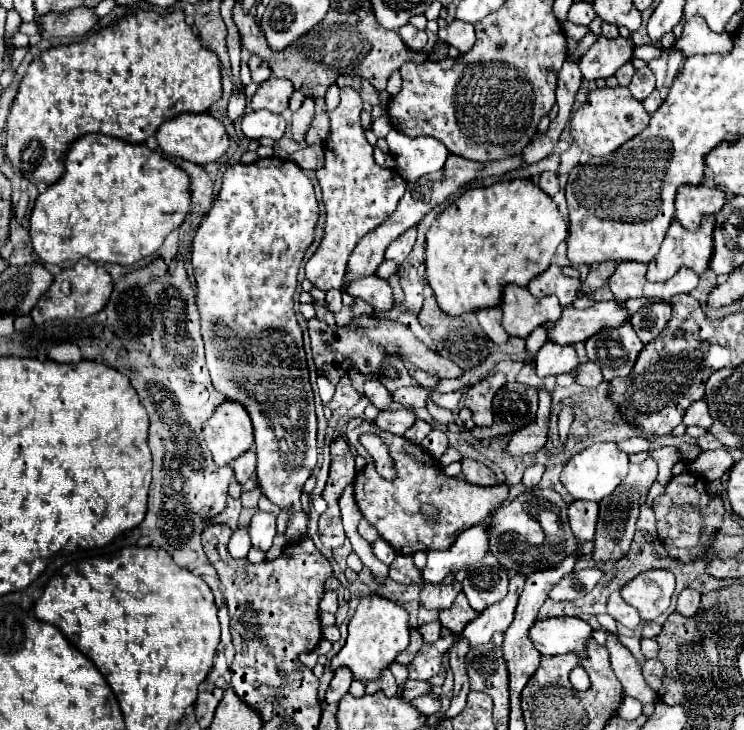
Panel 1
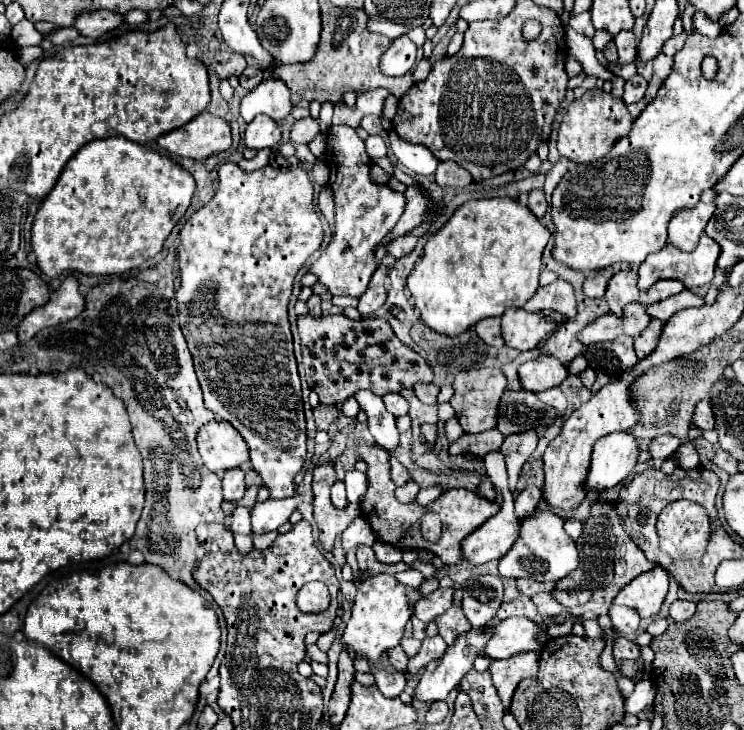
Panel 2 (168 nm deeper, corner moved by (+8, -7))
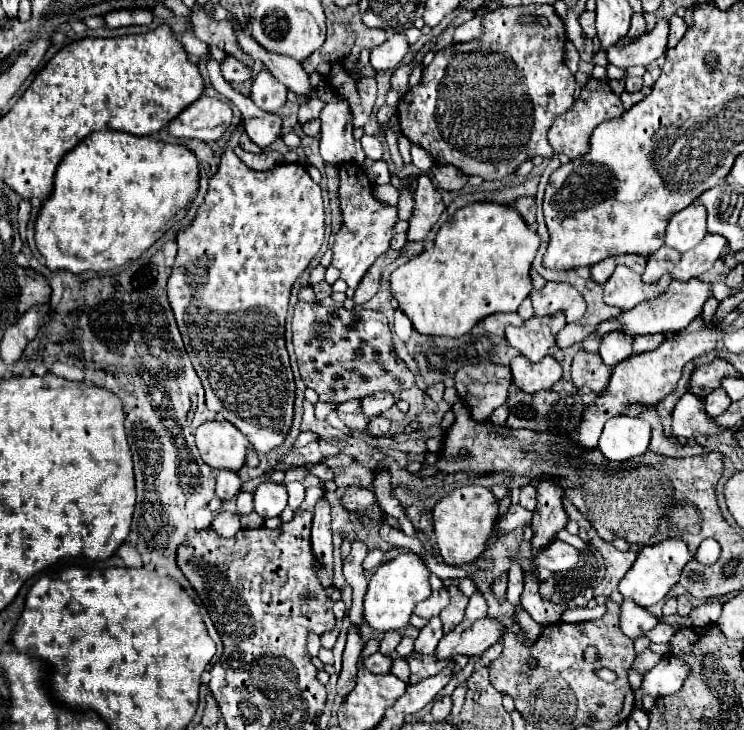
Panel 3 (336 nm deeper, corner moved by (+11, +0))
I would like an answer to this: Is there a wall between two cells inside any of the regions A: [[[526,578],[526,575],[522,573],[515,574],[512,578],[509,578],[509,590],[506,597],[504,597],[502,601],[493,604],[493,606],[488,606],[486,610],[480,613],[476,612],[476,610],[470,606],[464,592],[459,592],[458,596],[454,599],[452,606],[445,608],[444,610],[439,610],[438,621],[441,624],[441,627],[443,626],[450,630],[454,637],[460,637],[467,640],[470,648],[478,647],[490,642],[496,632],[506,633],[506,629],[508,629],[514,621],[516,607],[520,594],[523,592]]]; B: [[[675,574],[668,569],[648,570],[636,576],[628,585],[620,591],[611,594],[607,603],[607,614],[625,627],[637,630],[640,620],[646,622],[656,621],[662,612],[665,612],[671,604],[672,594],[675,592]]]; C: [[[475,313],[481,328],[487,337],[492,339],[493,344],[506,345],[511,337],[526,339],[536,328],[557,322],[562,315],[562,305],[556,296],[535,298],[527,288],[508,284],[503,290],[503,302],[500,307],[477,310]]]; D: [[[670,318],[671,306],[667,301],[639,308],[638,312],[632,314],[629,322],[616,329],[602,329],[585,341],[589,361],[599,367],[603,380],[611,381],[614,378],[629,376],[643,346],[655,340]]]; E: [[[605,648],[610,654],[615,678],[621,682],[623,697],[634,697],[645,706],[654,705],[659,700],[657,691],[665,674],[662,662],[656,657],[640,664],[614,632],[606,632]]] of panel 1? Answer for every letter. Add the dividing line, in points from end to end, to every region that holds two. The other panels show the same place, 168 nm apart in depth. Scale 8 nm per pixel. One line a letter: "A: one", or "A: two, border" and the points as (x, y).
A: two, border (479, 613), (461, 630), (459, 636)
B: two, border (619, 591), (621, 597), (637, 611), (641, 619)
C: two, border (499, 307), (502, 313), (501, 326), (511, 336)
D: two, border (628, 323), (635, 333), (645, 344)
E: two, border (641, 664), (641, 676), (656, 691)

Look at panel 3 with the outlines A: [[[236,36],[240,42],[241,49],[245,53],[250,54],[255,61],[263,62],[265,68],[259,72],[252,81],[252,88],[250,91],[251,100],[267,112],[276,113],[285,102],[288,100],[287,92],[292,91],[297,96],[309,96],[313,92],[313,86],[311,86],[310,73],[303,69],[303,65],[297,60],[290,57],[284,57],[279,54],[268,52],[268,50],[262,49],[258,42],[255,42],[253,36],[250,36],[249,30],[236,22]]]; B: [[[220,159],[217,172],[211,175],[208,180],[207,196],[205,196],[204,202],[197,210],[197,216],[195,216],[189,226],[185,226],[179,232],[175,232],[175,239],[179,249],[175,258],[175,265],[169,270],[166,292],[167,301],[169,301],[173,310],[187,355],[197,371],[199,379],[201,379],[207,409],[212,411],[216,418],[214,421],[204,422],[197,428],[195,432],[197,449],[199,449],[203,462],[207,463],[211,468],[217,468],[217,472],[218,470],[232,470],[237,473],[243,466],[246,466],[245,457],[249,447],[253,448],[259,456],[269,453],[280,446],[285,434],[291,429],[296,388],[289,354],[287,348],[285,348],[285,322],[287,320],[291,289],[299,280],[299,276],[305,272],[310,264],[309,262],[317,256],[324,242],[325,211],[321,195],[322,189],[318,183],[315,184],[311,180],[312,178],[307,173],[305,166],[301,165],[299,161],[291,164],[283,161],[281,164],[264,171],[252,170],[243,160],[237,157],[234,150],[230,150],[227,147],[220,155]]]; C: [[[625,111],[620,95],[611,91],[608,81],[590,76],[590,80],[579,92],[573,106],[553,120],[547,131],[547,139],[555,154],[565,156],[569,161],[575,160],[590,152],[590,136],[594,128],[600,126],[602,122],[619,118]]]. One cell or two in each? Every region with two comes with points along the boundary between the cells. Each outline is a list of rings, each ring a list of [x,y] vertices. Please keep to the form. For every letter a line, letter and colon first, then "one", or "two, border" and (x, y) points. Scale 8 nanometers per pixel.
A: two, border (265, 67), (277, 78), (288, 89)
B: two, border (215, 419), (224, 419), (234, 425), (244, 436), (249, 446)
C: one

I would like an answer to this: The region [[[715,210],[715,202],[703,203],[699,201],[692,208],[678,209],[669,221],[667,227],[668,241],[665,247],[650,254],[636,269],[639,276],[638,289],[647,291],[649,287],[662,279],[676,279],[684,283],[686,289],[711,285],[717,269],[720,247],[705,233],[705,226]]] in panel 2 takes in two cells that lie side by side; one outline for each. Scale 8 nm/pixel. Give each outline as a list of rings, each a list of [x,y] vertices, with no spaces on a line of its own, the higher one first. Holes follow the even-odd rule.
[[[699,201],[692,208],[678,209],[667,227],[668,241],[681,251],[693,251],[697,247],[699,237],[705,233],[705,226],[715,210],[715,202]]]
[[[706,233],[700,235],[698,245],[693,251],[681,251],[678,247],[667,243],[659,251],[650,254],[639,268],[636,269],[639,276],[637,281],[638,289],[647,291],[652,284],[662,279],[676,279],[684,283],[685,288],[688,290],[711,285],[712,278],[714,278],[714,273],[717,269],[719,255],[720,247]]]

